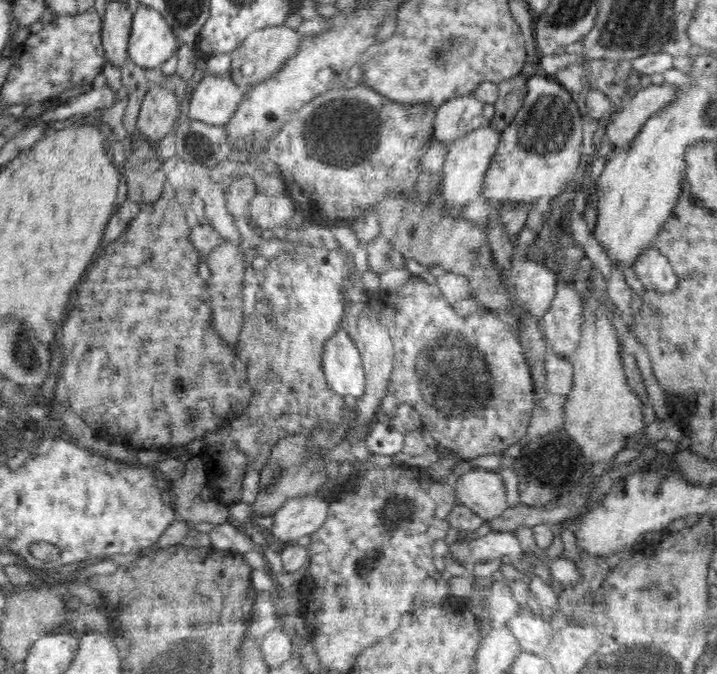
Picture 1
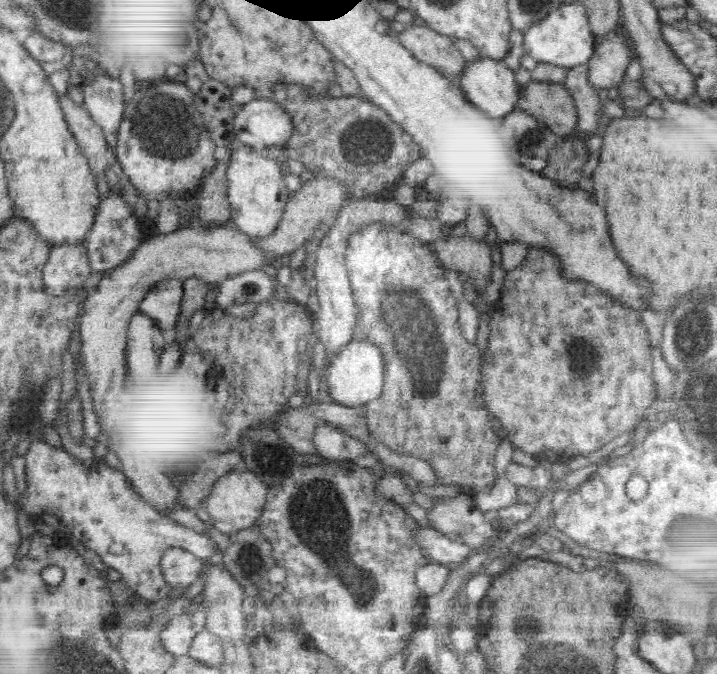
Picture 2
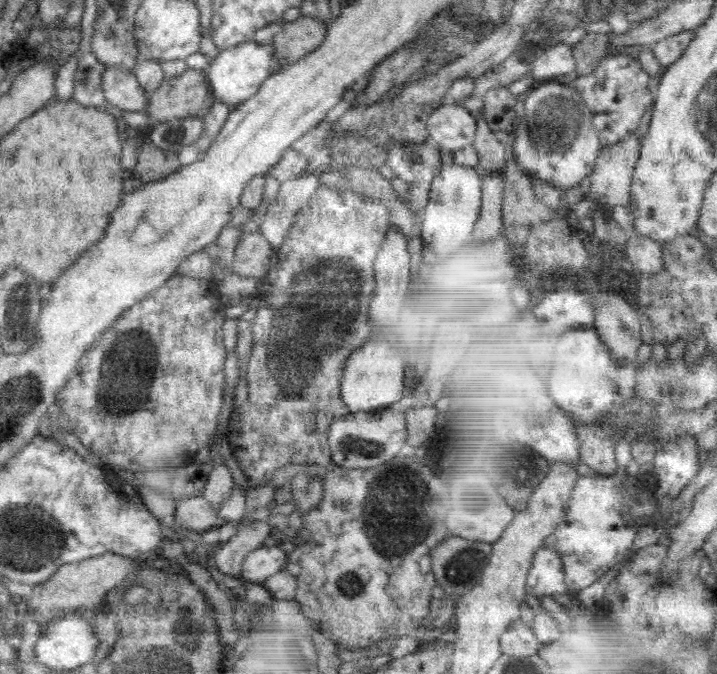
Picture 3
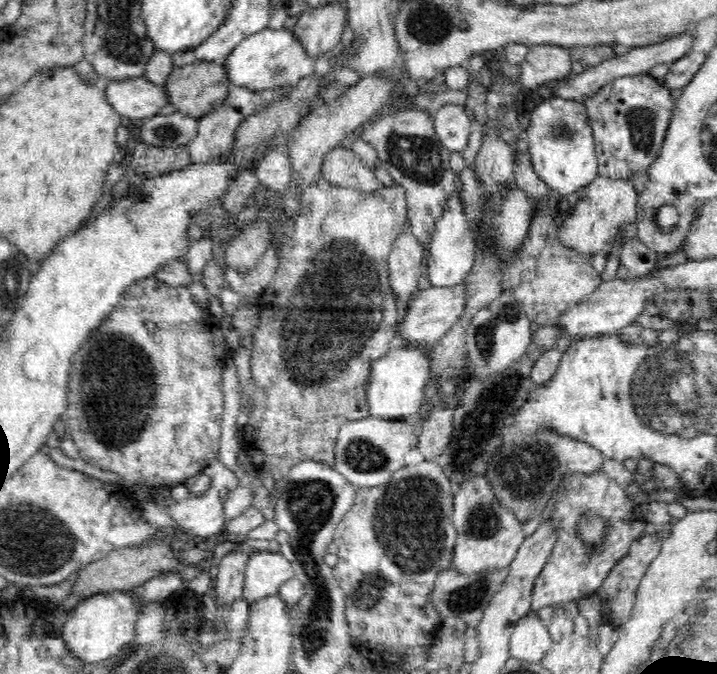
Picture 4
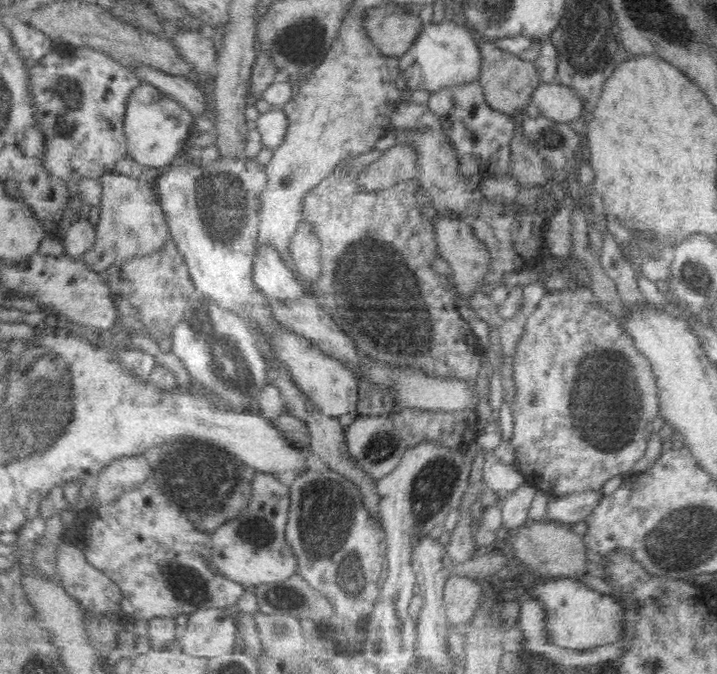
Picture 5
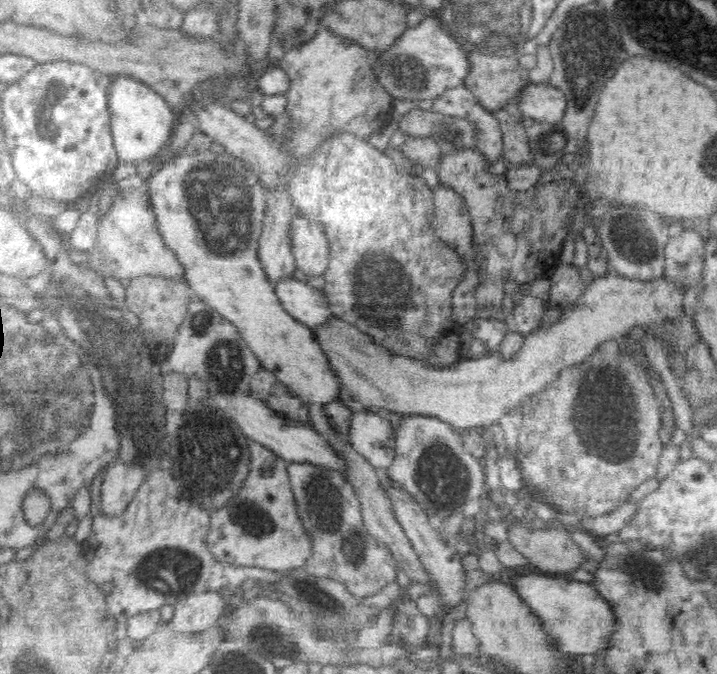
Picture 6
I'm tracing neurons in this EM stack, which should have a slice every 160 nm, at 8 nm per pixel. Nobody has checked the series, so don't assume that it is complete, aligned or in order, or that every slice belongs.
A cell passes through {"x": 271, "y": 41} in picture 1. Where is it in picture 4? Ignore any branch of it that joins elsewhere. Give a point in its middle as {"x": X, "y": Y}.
{"x": 320, "y": 30}

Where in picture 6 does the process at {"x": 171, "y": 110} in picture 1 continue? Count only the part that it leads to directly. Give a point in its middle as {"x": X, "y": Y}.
{"x": 495, "y": 80}

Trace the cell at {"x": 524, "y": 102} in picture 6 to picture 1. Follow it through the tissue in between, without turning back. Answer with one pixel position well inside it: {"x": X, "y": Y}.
{"x": 118, "y": 20}

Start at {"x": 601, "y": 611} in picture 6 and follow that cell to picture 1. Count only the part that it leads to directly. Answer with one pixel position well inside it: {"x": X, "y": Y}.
{"x": 52, "y": 655}

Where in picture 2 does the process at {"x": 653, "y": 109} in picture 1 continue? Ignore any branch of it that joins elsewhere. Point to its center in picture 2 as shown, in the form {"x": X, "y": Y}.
{"x": 91, "y": 143}

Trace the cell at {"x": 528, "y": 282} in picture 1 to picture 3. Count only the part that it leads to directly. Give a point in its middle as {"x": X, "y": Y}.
{"x": 564, "y": 309}

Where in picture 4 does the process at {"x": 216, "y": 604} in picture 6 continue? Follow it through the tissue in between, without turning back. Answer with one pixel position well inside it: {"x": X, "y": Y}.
{"x": 530, "y": 638}

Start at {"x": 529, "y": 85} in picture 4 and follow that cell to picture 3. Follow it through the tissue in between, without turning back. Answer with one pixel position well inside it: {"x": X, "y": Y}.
{"x": 558, "y": 59}

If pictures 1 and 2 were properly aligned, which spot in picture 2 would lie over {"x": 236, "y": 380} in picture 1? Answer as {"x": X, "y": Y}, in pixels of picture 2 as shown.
{"x": 484, "y": 388}

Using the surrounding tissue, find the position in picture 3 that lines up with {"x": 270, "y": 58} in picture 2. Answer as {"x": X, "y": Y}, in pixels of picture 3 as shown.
{"x": 446, "y": 58}

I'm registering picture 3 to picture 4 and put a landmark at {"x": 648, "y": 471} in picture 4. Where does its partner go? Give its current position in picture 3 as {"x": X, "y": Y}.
{"x": 644, "y": 479}

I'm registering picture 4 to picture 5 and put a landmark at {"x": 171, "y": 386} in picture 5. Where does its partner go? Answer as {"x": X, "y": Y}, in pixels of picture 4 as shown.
{"x": 540, "y": 385}

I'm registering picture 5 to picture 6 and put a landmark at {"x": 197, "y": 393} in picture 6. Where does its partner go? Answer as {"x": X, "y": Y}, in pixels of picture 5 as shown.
{"x": 188, "y": 412}

